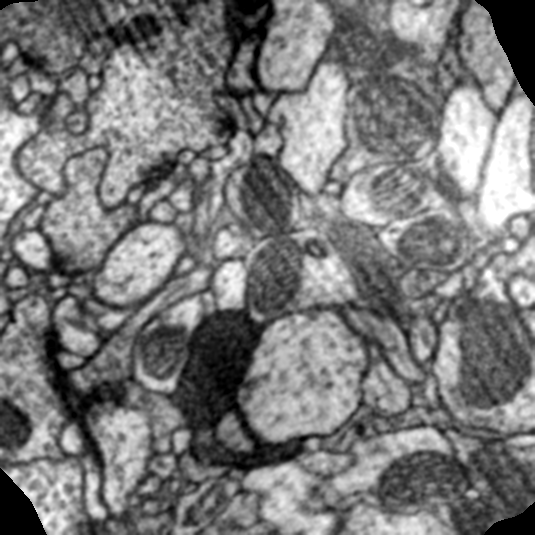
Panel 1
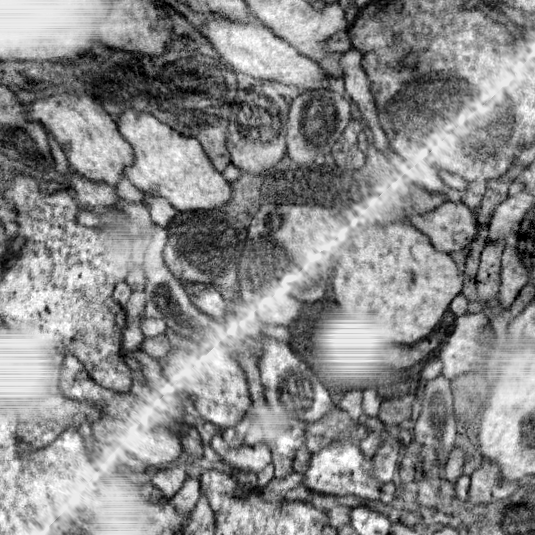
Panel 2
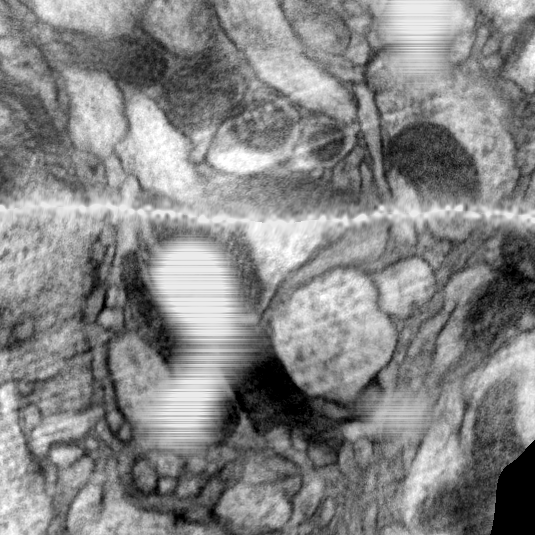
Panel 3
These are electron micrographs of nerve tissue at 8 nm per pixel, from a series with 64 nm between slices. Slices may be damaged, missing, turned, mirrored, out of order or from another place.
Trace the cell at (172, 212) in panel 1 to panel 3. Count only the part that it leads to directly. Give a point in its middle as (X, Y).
(113, 320)

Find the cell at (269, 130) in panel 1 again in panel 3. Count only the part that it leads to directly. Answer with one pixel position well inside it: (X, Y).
(130, 189)

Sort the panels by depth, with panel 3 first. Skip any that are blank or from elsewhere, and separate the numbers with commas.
3, 2, 1

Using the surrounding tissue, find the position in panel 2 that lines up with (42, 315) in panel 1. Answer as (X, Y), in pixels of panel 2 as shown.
(220, 476)

